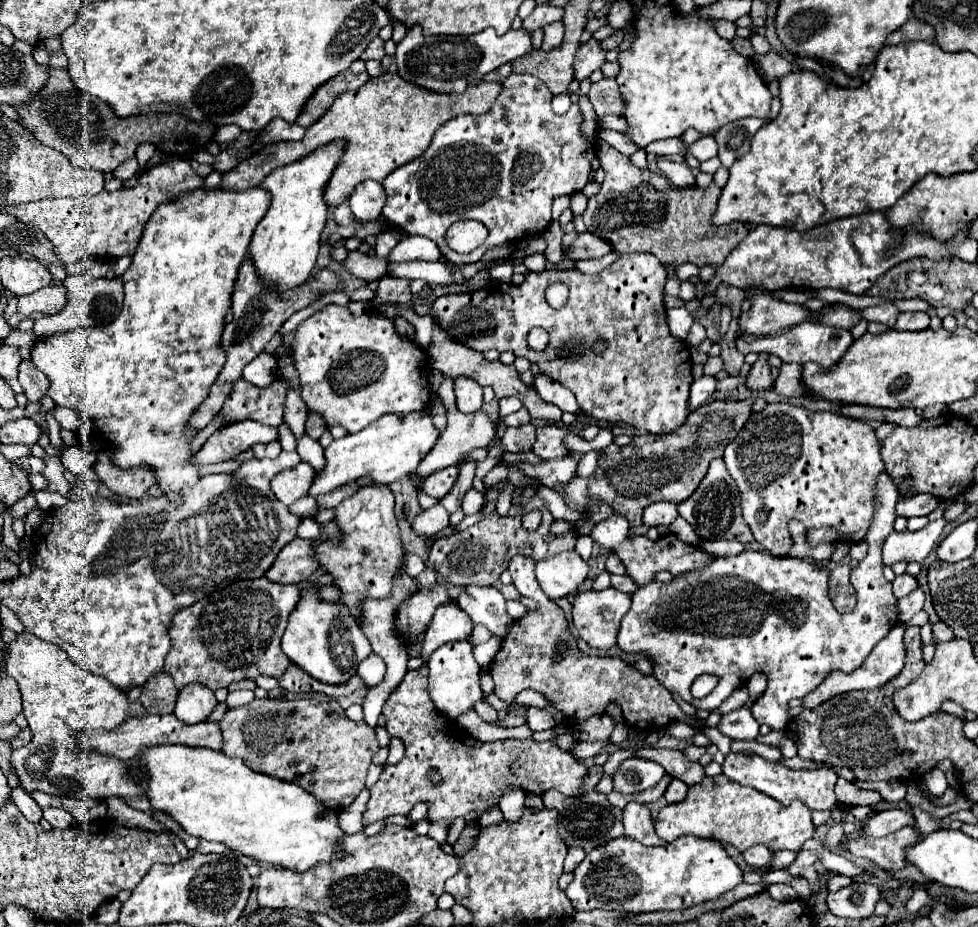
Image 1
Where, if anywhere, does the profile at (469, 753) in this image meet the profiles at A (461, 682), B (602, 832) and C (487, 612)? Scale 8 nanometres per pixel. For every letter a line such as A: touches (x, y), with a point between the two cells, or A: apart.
A: touches (432, 700)
B: touches (558, 791)
C: apart

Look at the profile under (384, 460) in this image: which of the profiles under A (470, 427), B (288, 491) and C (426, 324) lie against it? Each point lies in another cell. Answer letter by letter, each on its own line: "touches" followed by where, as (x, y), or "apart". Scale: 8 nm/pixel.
A: touches (428, 452)
B: touches (310, 484)
C: apart

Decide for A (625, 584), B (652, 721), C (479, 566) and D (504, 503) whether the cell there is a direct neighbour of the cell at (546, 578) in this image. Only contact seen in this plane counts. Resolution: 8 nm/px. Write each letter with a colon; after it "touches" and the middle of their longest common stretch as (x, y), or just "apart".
A: apart
B: touches (540, 585)
C: touches (555, 555)
D: apart

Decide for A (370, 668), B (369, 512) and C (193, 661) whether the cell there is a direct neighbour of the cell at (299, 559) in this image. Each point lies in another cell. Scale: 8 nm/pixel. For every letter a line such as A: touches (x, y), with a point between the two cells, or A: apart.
A: apart
B: touches (316, 552)
C: touches (280, 583)

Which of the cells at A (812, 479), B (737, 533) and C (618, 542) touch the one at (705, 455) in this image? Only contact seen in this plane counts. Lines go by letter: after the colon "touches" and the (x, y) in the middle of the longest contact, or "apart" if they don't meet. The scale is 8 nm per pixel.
A: touches (736, 434)
B: touches (700, 480)
C: touches (623, 517)

